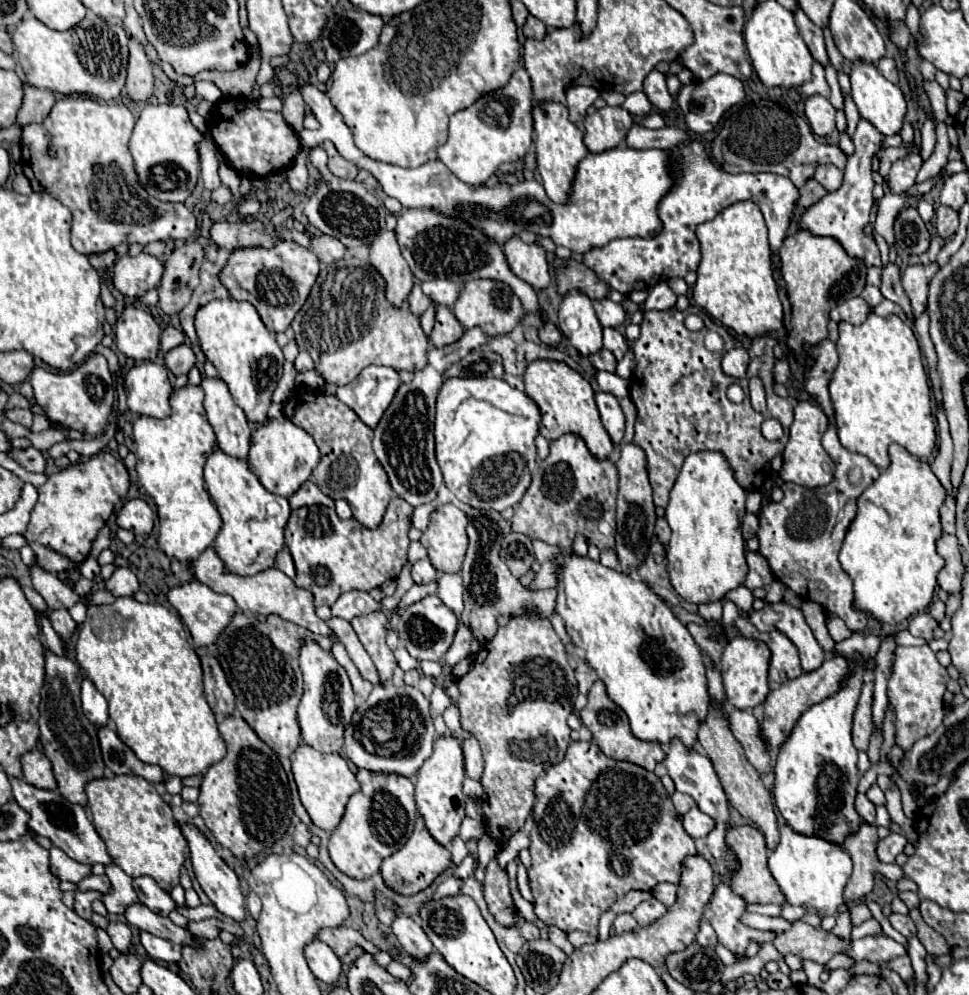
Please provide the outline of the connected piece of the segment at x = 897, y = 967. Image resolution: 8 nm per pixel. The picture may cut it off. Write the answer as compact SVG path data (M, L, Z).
M896 957L892 961L888 961L888 965L892 971L896 971L902 979L910 979L914 975L912 971L912 965L910 965L910 957Z

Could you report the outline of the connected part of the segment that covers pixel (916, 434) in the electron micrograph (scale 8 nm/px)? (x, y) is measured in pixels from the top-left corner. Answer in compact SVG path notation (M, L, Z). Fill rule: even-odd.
M870 313L860 327L854 327L842 321L838 325L838 333L840 337L838 337L836 349L838 349L840 361L830 379L830 399L834 407L840 443L852 453L866 455L882 471L890 467L888 447L892 441L912 441L912 453L918 453L918 455L926 453L926 457L930 457L936 445L936 427L932 419L928 373L924 371L922 353L912 329L896 315L878 317Z

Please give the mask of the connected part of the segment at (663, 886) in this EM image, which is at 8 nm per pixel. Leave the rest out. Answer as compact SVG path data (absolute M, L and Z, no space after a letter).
M660 883L660 885L656 885L652 889L654 897L660 899L660 901L664 901L666 907L670 907L676 901L676 891L678 891L678 887L674 883Z

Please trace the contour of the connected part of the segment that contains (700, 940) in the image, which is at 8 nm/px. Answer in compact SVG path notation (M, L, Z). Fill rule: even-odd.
M700 921L700 931L696 935L696 943L700 947L714 947L718 941L716 941L716 935L714 935L714 929L708 921Z

